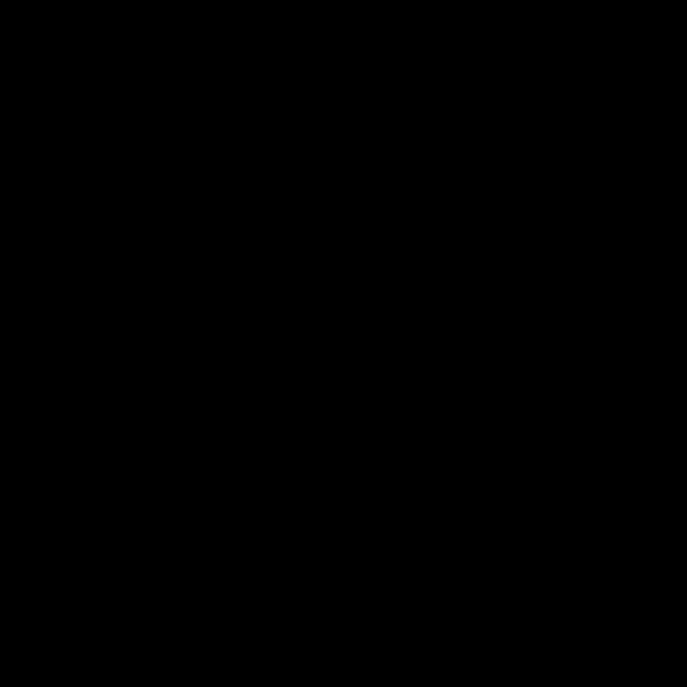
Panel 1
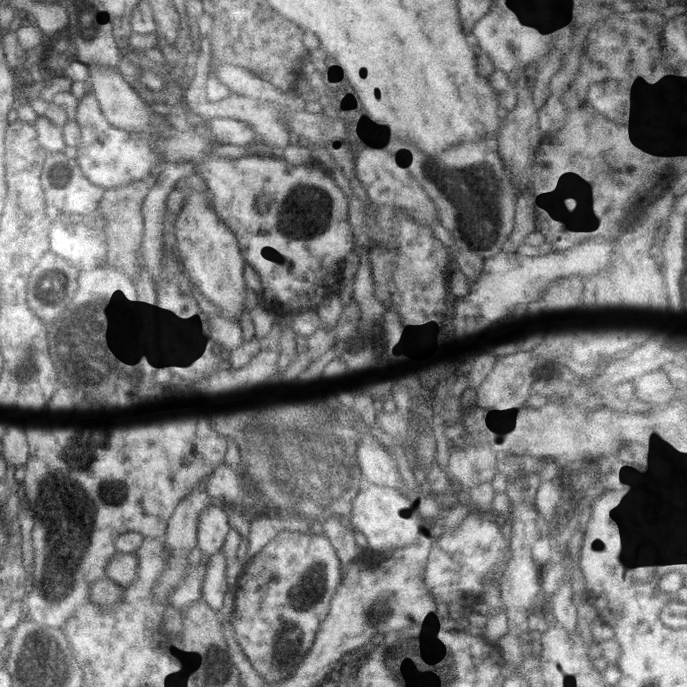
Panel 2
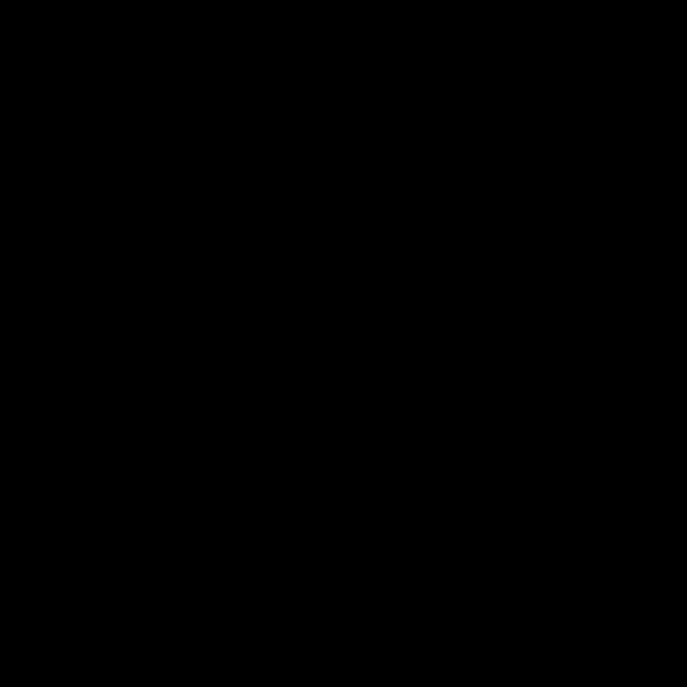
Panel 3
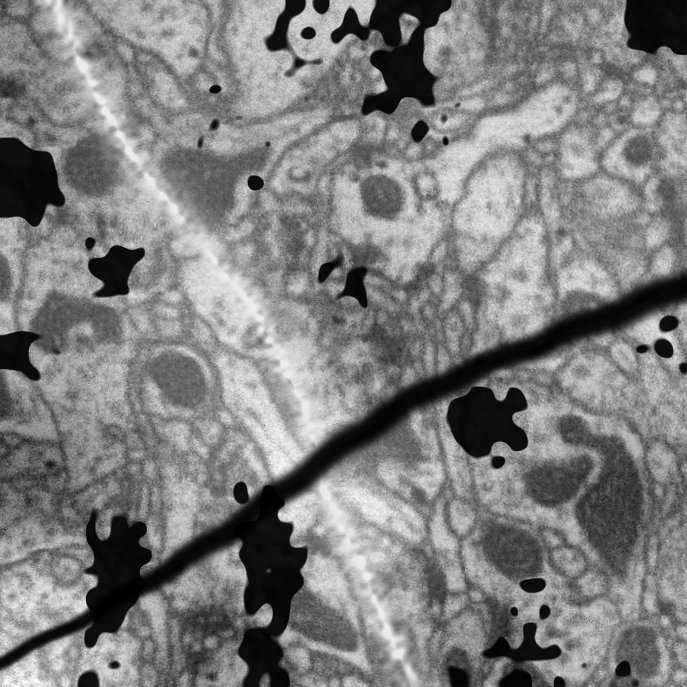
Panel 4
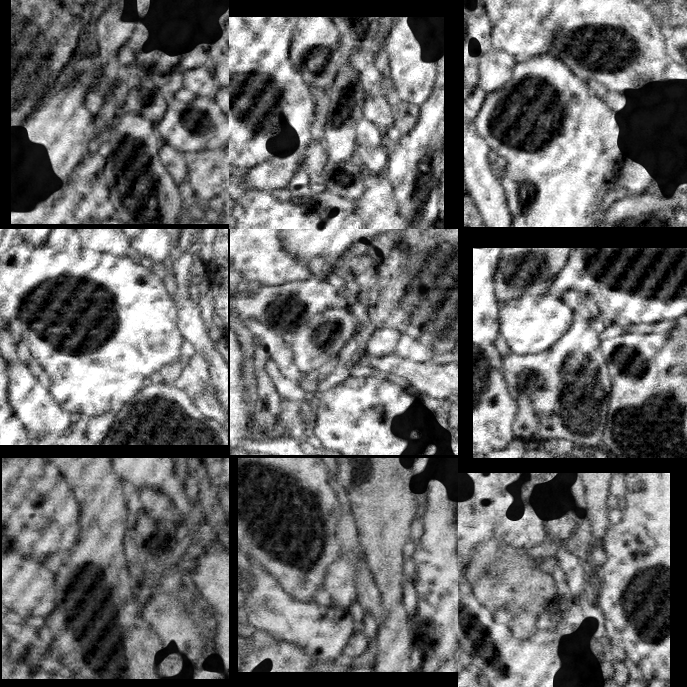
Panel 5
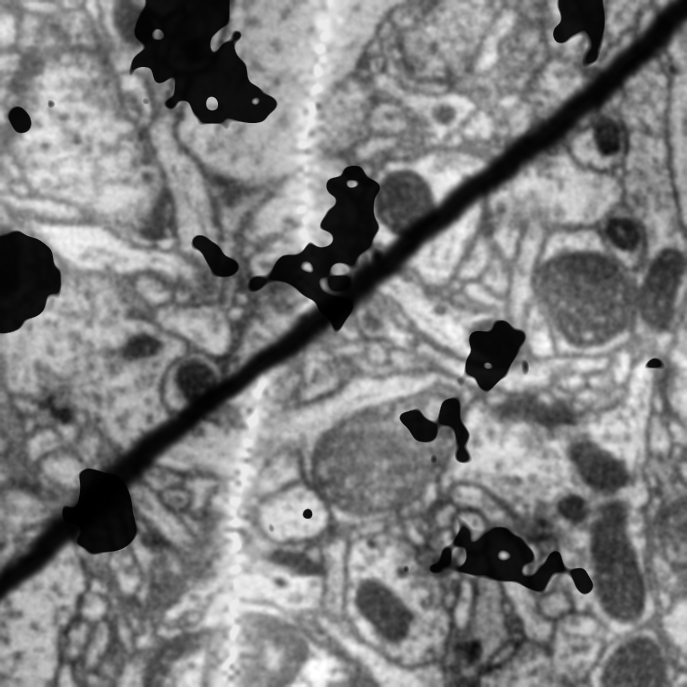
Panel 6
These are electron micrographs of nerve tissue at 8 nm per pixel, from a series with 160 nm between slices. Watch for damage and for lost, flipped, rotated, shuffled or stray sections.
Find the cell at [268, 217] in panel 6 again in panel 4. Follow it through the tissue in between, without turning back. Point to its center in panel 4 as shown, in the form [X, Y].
[299, 172]

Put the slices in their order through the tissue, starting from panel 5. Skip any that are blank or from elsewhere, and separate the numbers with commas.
5, 4, 2, 6

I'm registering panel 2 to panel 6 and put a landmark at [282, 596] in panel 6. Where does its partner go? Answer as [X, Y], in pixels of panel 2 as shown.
[391, 608]

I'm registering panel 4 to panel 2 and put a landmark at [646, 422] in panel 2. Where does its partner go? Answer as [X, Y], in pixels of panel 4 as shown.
[50, 492]

